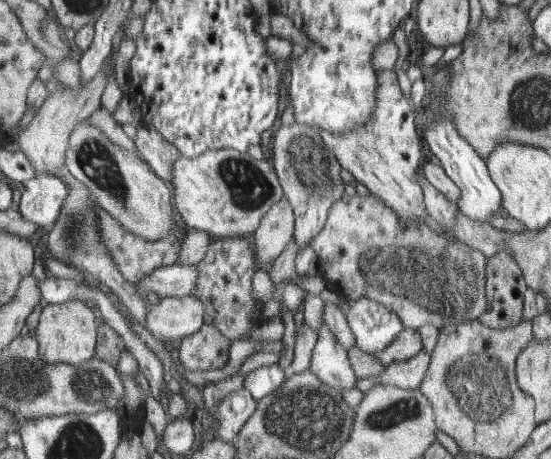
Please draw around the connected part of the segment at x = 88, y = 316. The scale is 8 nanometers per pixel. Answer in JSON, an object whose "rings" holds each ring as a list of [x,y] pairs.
{"rings":[[[78,300],[44,304],[35,332],[41,357],[45,362],[78,366],[95,357],[96,318],[92,309],[85,301]]]}

